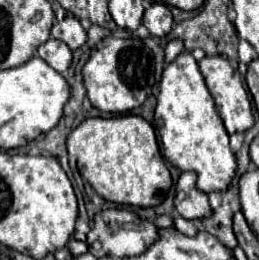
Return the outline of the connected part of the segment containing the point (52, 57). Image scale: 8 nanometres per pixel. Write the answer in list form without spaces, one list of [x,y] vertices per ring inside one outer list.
[[[49,38],[45,44],[39,46],[37,54],[51,66],[55,68],[57,72],[65,72],[69,66],[71,66],[71,60],[73,60],[73,52],[71,48],[61,42],[61,40],[55,40],[55,38]]]

